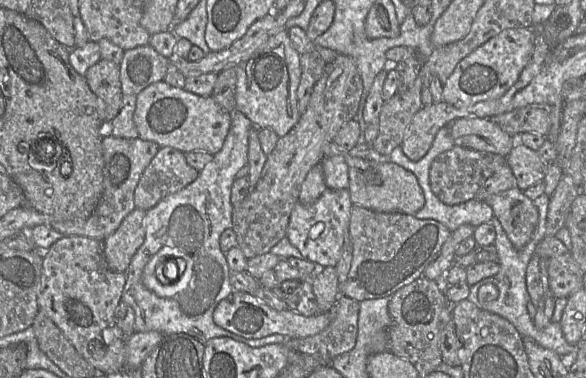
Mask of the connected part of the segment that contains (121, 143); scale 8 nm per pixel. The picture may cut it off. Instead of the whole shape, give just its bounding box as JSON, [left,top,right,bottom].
[49,135,160,241]

